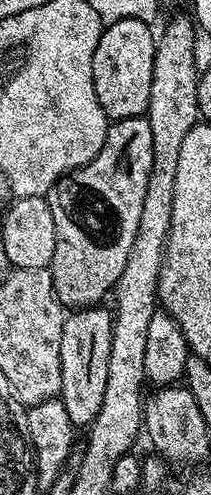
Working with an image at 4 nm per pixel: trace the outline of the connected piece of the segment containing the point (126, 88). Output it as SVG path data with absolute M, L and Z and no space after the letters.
M121 19L117 23L106 25L99 36L99 44L95 48L95 56L93 57L93 83L95 84L95 96L99 100L99 104L103 108L106 119L116 120L118 118L139 118L148 111L149 101L151 100L151 76L153 75L153 57L155 56L155 34L152 34L150 23L141 19Z

